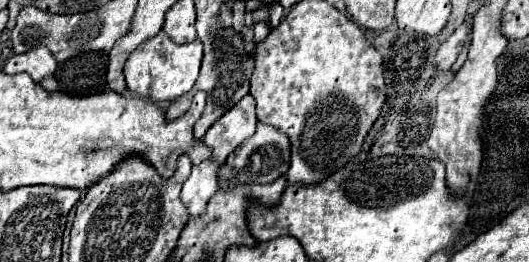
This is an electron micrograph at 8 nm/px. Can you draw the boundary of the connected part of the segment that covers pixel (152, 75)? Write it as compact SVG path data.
M159 31L153 35L141 49L133 53L133 57L125 63L125 79L131 93L151 99L151 101L173 101L181 97L183 93L191 91L191 87L197 81L199 67L203 59L203 45L199 39L193 43L177 45L169 39L165 31Z

